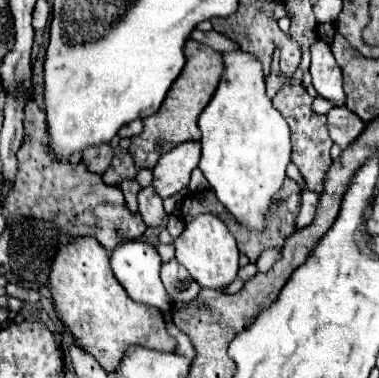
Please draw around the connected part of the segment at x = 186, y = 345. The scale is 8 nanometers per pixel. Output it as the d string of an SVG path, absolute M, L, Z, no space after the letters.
M167 322L167 332L177 340L177 348L175 348L175 352L181 354L181 356L185 356L185 358L189 358L189 360L193 360L193 358L195 358L195 350L193 350L191 340L189 340L179 328L175 328L173 322Z

